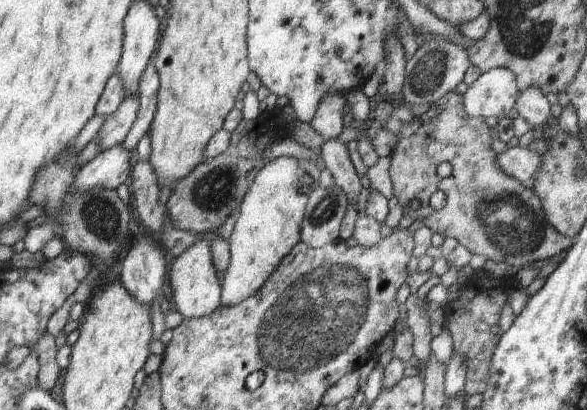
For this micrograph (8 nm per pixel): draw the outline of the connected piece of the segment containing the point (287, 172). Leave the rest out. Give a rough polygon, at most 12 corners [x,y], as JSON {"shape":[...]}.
{"shape":[[315,161],[267,162],[242,197],[221,306],[256,294],[300,241]]}

